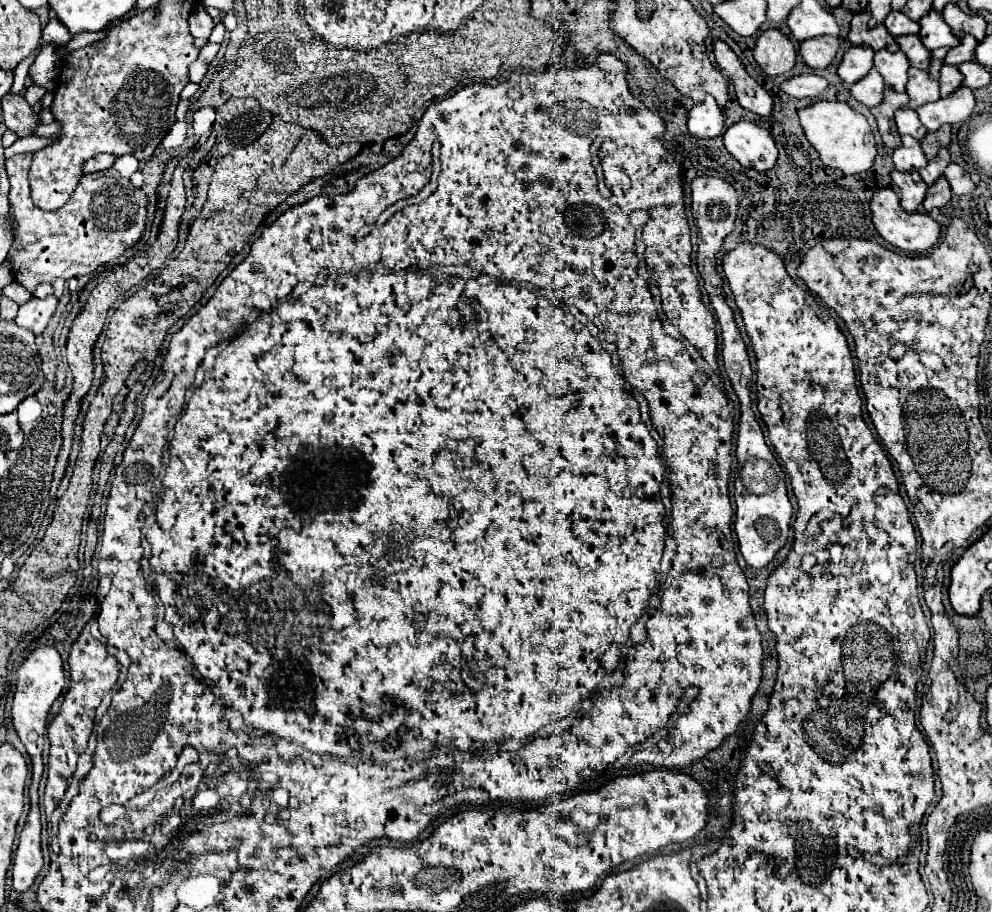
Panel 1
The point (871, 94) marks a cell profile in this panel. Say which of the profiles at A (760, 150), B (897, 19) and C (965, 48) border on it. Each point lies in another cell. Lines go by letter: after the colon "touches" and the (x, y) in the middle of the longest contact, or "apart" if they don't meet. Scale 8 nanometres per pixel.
A: apart
B: apart
C: apart

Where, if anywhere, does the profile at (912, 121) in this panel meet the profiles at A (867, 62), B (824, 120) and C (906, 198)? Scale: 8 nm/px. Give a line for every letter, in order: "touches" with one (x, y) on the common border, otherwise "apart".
A: apart
B: apart
C: apart

